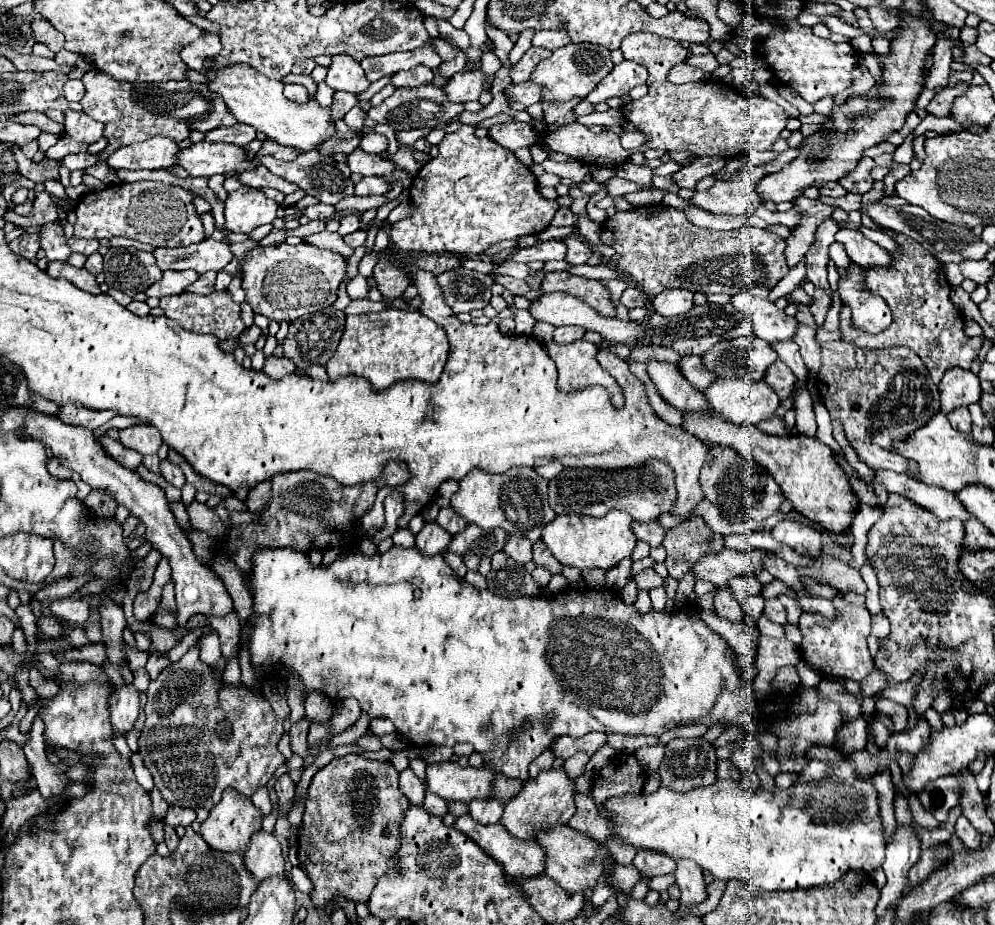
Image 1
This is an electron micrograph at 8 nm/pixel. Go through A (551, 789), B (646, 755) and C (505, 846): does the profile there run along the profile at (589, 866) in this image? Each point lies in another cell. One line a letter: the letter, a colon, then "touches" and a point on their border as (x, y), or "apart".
A: touches (549, 827)
B: apart
C: touches (544, 853)

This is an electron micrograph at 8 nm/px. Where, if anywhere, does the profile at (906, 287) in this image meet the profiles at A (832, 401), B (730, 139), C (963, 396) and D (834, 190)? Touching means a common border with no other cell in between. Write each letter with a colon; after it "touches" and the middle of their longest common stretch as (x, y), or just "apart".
A: touches (882, 348)
B: apart
C: touches (950, 369)
D: apart

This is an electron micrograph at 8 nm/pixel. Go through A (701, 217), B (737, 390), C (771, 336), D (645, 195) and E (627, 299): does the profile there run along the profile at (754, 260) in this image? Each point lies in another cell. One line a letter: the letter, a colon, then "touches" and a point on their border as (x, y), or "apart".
A: touches (709, 228)
B: apart
C: touches (740, 291)
D: touches (648, 205)
E: touches (643, 291)

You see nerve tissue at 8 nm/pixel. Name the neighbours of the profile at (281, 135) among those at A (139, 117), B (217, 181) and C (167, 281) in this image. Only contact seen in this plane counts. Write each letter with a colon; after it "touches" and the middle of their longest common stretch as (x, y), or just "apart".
A: touches (222, 101)
B: apart
C: apart

